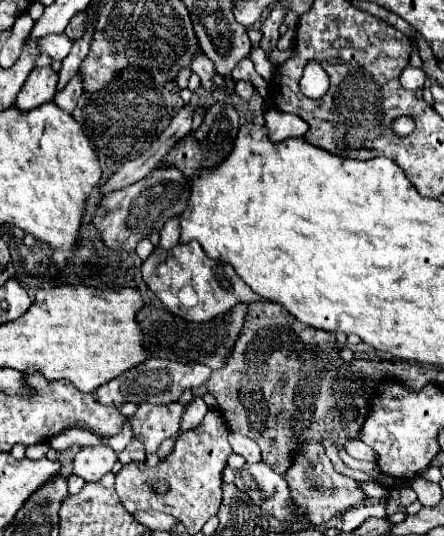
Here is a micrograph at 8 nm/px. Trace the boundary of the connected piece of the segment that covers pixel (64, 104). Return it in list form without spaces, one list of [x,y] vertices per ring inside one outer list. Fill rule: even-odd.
[[[76,75],[74,79],[70,79],[70,83],[54,97],[54,103],[64,109],[66,113],[74,113],[76,109],[76,101],[82,95],[82,85],[80,85],[80,77]]]

